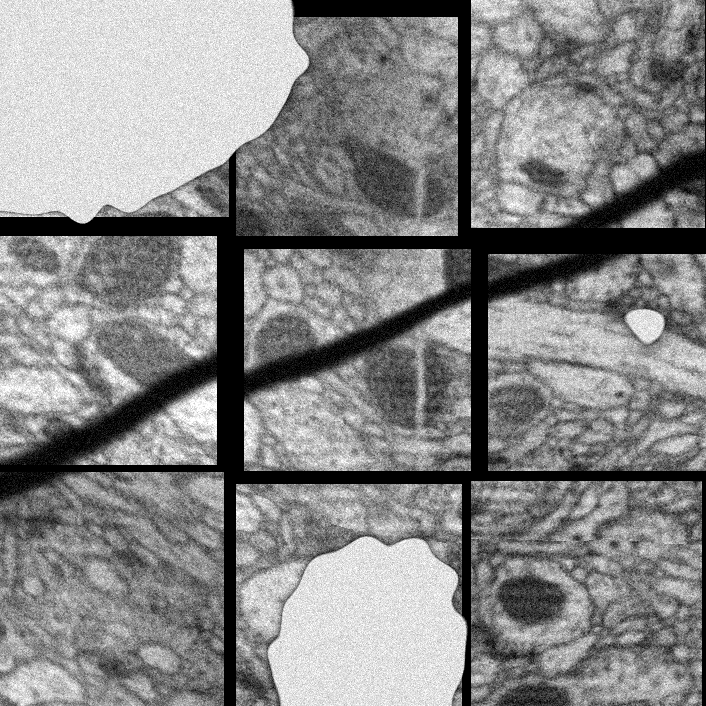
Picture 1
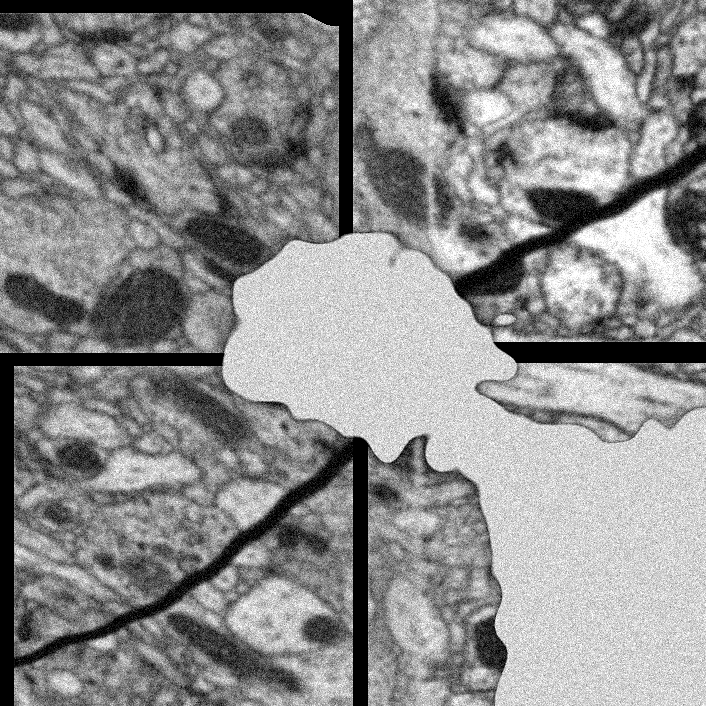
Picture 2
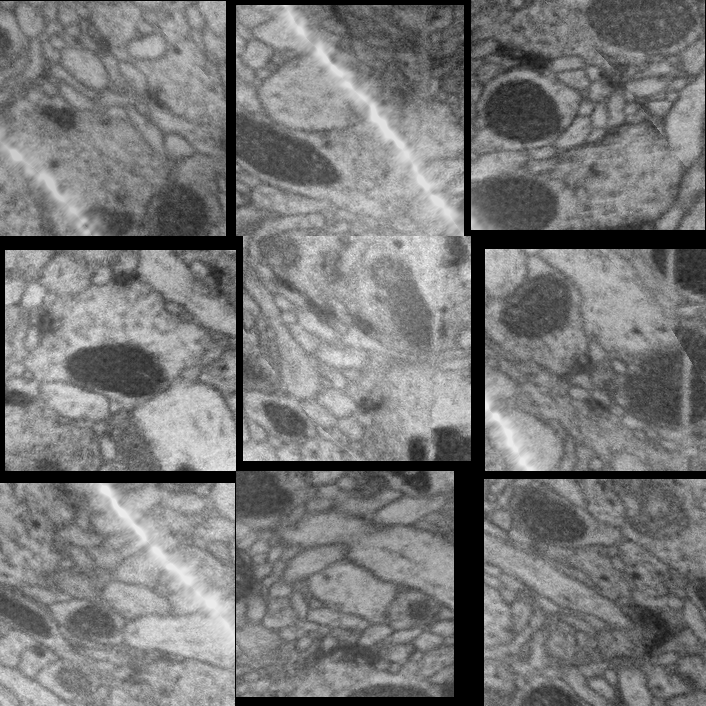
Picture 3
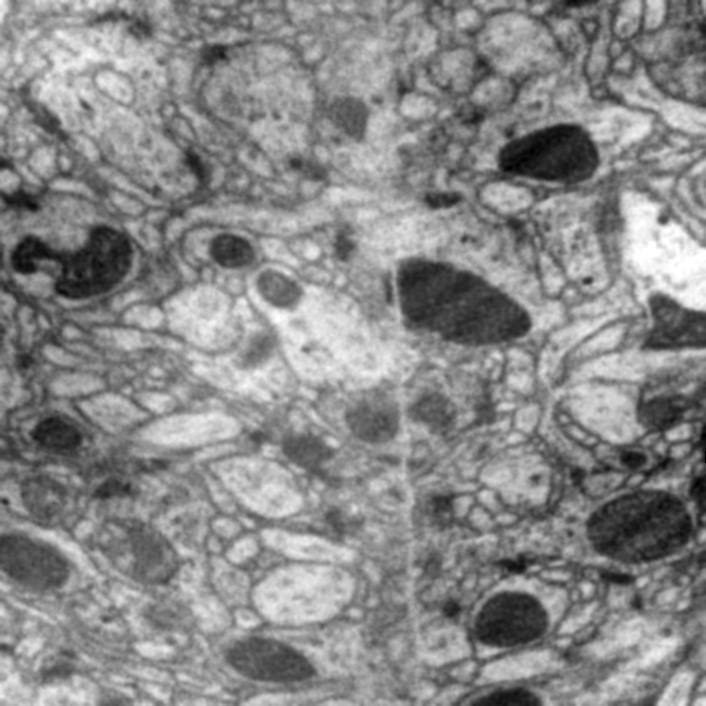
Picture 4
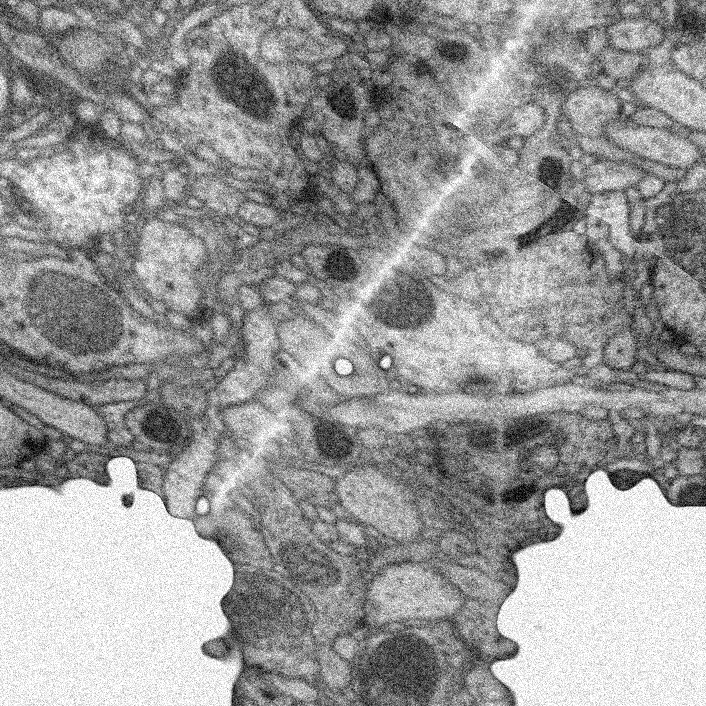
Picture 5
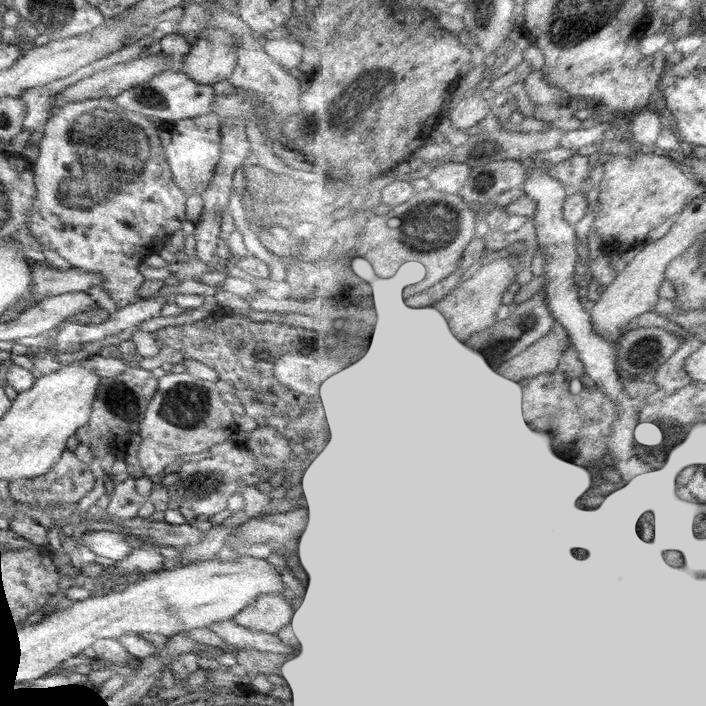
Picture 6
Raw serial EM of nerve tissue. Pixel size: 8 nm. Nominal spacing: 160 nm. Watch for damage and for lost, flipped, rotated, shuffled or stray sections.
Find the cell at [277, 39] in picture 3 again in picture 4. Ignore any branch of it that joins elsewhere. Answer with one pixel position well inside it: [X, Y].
[304, 546]

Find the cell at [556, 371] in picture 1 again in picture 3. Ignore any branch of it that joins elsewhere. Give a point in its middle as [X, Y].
[348, 587]

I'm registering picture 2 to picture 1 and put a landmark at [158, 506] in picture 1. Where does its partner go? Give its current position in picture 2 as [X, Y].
[159, 588]

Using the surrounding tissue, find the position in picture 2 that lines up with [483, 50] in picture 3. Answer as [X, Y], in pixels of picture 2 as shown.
[473, 585]

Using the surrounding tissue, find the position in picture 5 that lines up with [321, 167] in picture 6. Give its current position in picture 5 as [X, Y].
[511, 246]

